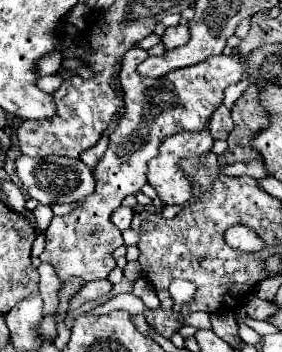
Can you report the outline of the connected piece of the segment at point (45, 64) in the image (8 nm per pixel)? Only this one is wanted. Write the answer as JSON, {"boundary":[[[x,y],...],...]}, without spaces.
{"boundary":[[[55,50],[55,52],[51,52],[51,54],[47,54],[45,58],[39,60],[37,72],[39,72],[41,76],[45,76],[45,74],[55,74],[55,72],[61,68],[61,60],[63,60],[61,52]]]}

